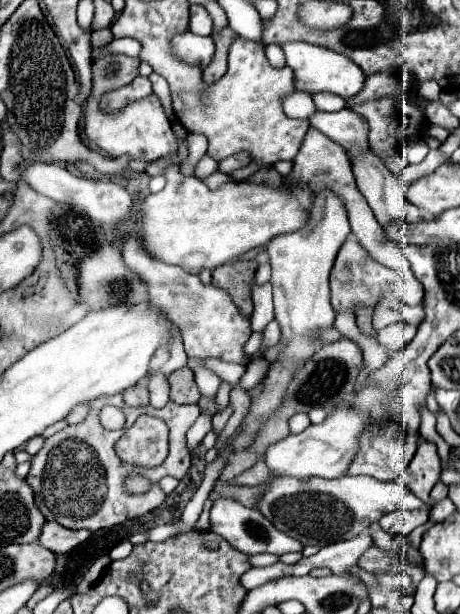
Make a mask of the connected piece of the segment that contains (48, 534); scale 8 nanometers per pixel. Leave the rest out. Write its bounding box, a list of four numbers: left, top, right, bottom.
[39,521,91,553]

